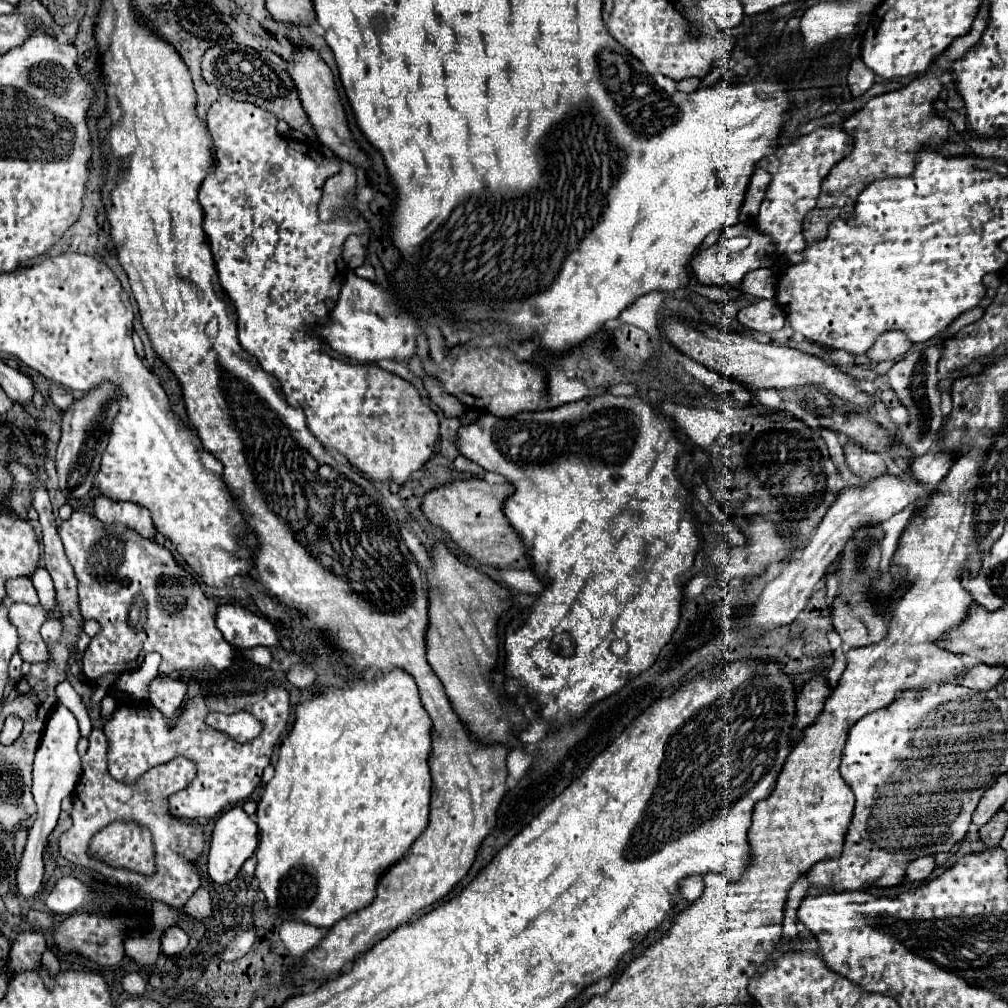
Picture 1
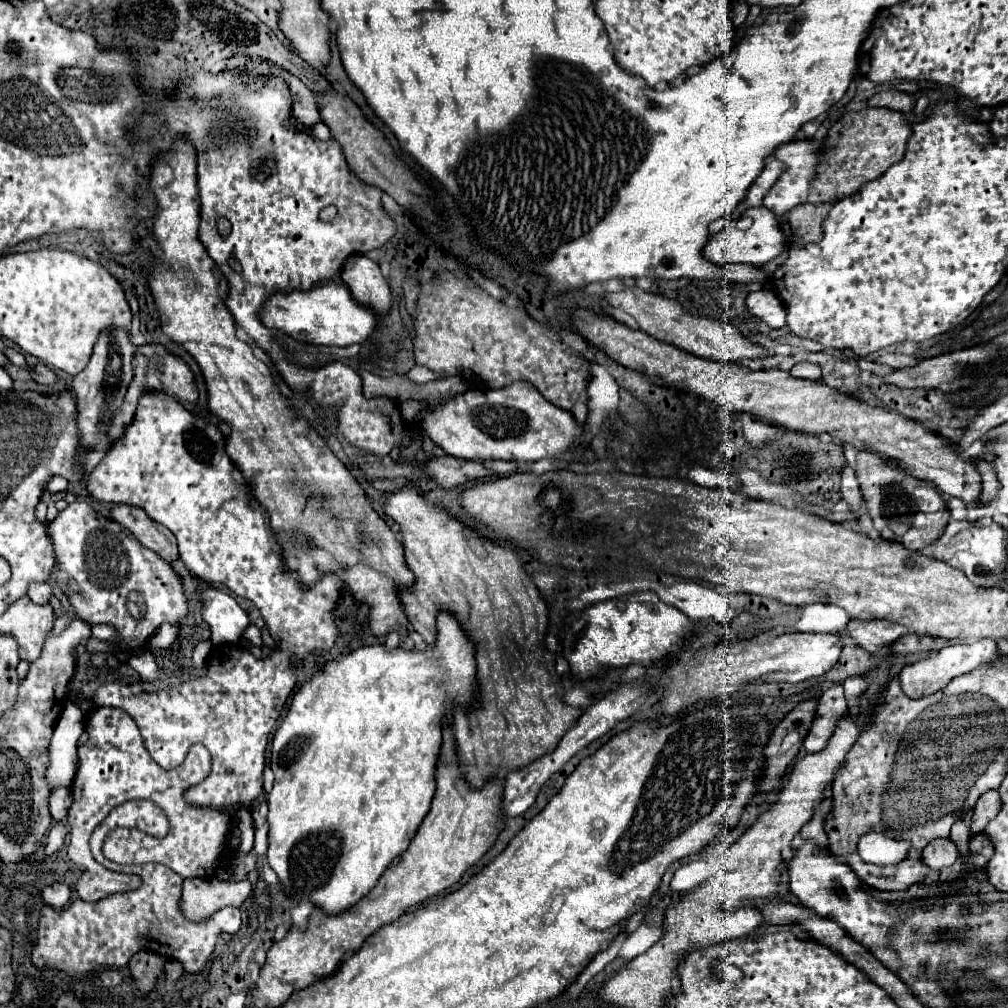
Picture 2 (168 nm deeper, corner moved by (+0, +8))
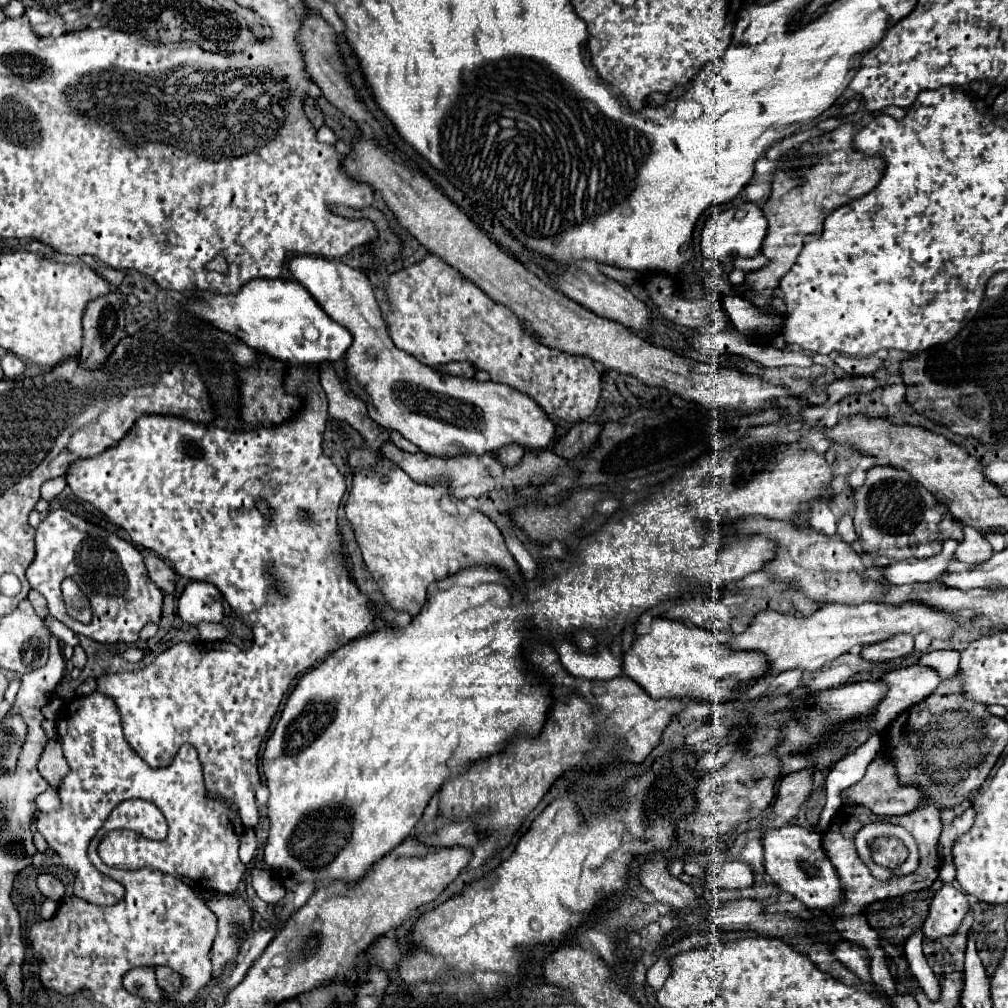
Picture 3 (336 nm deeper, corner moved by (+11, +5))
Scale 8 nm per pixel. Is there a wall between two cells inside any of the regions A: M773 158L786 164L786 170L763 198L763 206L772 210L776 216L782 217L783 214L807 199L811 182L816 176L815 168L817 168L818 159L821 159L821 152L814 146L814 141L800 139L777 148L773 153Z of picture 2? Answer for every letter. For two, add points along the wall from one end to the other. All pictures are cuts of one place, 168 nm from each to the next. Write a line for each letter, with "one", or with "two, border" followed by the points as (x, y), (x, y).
A: one

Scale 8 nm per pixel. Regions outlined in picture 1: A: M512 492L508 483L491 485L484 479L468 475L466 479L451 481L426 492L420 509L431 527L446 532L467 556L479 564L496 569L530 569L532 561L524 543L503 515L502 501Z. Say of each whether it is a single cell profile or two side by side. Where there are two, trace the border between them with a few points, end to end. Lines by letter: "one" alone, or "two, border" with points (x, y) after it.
A: one

